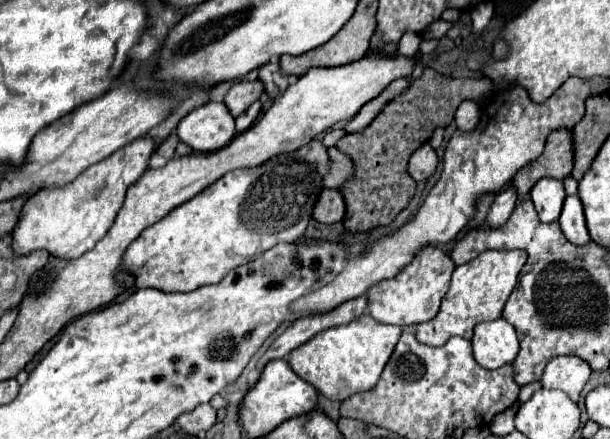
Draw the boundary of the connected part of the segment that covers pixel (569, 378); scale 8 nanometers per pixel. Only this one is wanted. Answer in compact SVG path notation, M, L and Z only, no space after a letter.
M564 355L552 359L542 375L542 387L560 389L572 401L578 401L582 387L586 385L592 369L586 361L576 355Z

